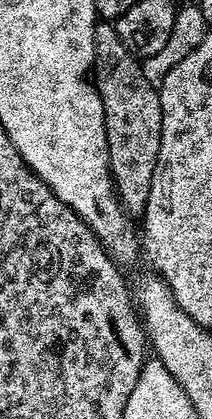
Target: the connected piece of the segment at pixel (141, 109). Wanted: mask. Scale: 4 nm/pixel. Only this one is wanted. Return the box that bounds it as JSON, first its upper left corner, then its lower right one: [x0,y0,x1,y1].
[94,23,162,214]

